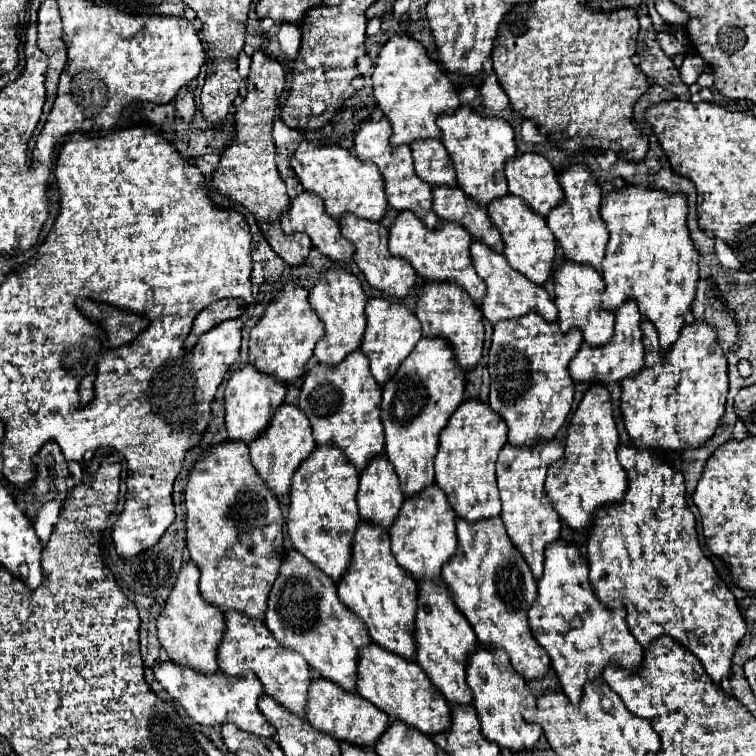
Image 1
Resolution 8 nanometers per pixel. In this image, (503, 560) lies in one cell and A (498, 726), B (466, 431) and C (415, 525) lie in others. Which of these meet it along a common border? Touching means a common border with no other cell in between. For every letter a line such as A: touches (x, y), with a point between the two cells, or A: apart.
A: touches (507, 660)
B: touches (477, 520)
C: touches (454, 553)

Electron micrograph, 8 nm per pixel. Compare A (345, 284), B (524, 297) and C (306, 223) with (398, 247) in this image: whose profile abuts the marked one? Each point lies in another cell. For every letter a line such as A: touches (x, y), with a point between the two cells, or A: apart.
A: apart
B: touches (477, 274)
C: apart

